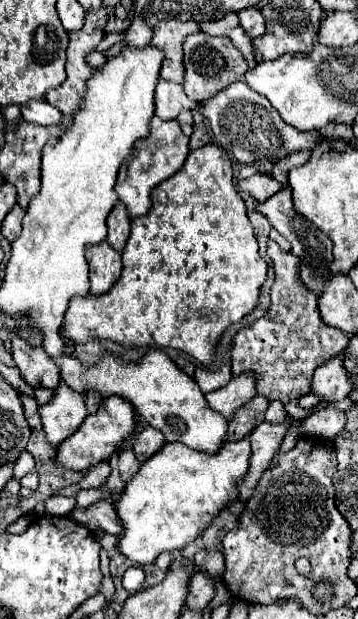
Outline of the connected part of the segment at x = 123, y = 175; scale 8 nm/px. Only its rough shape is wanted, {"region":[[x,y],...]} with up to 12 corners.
{"region":[[153,116],[119,168],[115,192],[129,218],[189,154],[177,120]]}

